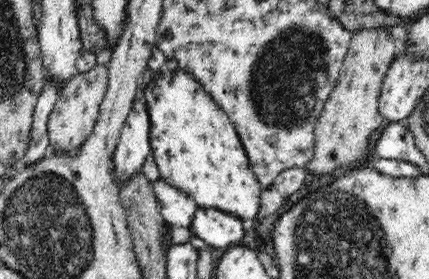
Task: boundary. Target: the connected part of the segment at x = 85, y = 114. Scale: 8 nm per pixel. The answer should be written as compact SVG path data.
M96 64L93 69L74 75L64 83L59 97L51 111L47 126L49 131L50 150L57 149L66 153L74 153L84 143L88 134L92 133L98 117L100 104L106 95L109 74L107 64Z

